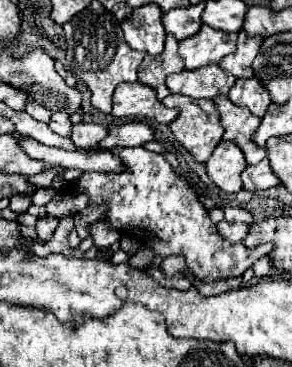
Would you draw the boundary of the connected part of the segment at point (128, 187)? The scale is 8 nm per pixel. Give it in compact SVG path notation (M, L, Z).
M128 147L128 149L114 149L116 155L126 165L124 173L88 173L82 175L78 181L78 189L82 193L88 193L90 205L108 205L108 217L106 221L118 229L124 231L126 235L140 235L140 241L156 251L156 255L168 257L168 255L184 255L186 257L186 267L196 275L200 281L218 281L218 279L228 279L228 277L242 277L246 269L254 265L256 259L262 259L272 253L274 243L264 243L258 247L248 249L244 243L228 243L224 237L218 233L216 223L208 217L208 211L202 207L202 203L196 199L194 189L168 165L164 155L152 153L144 147Z

